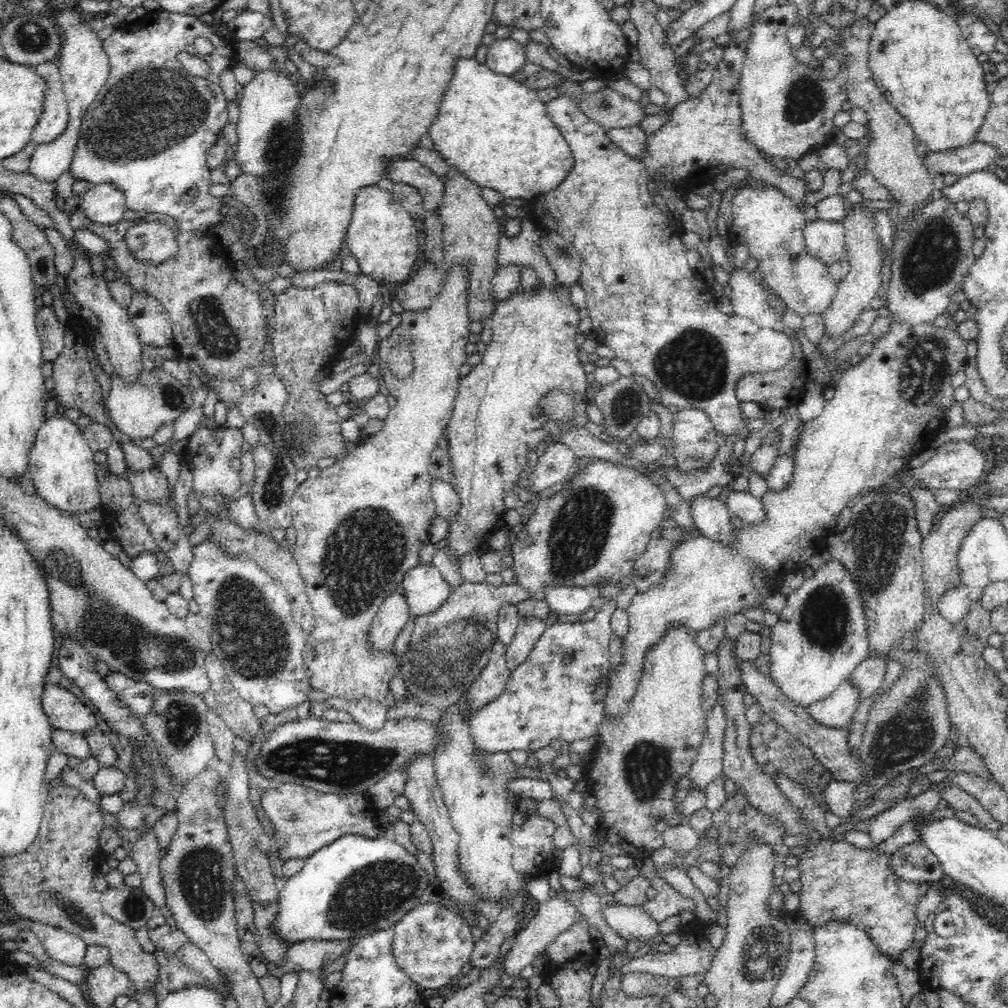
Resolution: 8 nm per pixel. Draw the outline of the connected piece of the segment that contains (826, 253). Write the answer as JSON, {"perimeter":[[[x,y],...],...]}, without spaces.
{"perimeter":[[[818,219],[808,221],[804,225],[804,242],[807,250],[828,266],[845,258],[844,234],[845,226],[841,221]]]}

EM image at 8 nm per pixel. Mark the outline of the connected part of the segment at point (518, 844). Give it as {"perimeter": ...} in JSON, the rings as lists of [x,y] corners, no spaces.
{"perimeter":[[[532,814],[524,822],[522,828],[509,827],[508,838],[514,846],[514,870],[516,872],[528,872],[528,874],[540,874],[555,870],[554,866],[554,836],[556,828],[550,820]]]}

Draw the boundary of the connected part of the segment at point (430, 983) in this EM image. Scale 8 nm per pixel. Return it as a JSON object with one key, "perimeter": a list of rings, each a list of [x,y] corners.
{"perimeter":[[[420,903],[407,912],[393,929],[394,958],[397,966],[422,989],[446,989],[456,983],[475,947],[470,926],[464,918],[438,903]]]}

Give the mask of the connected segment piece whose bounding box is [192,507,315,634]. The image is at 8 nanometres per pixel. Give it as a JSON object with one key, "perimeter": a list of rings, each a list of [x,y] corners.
{"perimeter":[[[200,509],[198,514],[192,518],[193,527],[195,532],[196,528],[204,523],[207,523],[211,527],[211,533],[206,536],[206,541],[209,544],[216,544],[218,549],[230,557],[230,559],[244,559],[248,557],[250,561],[254,561],[260,570],[264,570],[266,574],[278,581],[280,586],[284,587],[284,592],[288,593],[288,601],[292,605],[292,617],[295,622],[301,627],[301,630],[310,634],[315,626],[313,619],[312,605],[309,604],[308,595],[305,592],[304,581],[301,580],[297,564],[293,561],[293,555],[283,548],[272,538],[270,530],[267,528],[252,528],[252,530],[246,530],[240,527],[238,524],[232,522],[230,518],[219,518],[216,514],[207,512],[207,510]]]}

